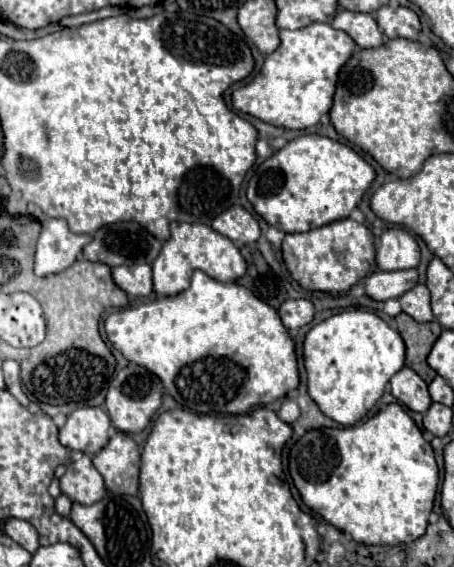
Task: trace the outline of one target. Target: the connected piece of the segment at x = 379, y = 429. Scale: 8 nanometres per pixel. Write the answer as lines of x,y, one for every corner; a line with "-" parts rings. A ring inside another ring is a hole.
390,404
370,420
350,428
314,428
308,430
292,448
288,472
300,492
302,502
318,512
334,528
348,532
362,544
402,544
420,538
426,532
428,516
438,490
438,466
432,446
422,438
420,428
400,404

